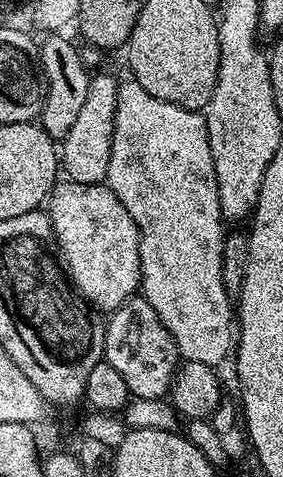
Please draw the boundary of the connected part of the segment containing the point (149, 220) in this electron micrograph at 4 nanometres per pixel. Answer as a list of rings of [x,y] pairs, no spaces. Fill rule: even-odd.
[[[135,80],[120,82],[118,88],[118,100],[116,101],[116,111],[114,112],[114,136],[112,137],[112,147],[110,148],[110,160],[112,166],[108,169],[106,179],[107,186],[122,200],[122,208],[130,212],[134,224],[140,233],[140,286],[142,296],[158,312],[158,320],[166,324],[170,336],[176,345],[177,355],[183,361],[206,364],[213,368],[219,367],[219,362],[224,357],[231,355],[234,350],[234,302],[228,297],[226,288],[222,284],[222,248],[224,247],[224,235],[226,233],[225,223],[220,216],[220,201],[218,200],[218,180],[214,172],[214,156],[210,152],[210,136],[208,135],[208,120],[201,111],[187,110],[178,104],[170,104],[166,100],[158,100],[142,88]]]

